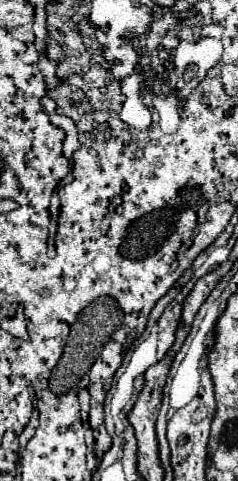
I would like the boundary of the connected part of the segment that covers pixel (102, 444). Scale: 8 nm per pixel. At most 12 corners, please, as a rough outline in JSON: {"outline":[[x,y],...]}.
{"outline":[[93,429],[96,442],[97,458],[107,452],[110,436],[105,433],[106,429]]}

